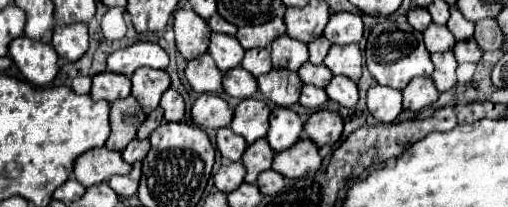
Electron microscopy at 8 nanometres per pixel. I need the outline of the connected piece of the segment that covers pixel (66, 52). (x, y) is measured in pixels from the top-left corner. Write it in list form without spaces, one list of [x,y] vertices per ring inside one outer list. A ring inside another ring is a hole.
[[[84,23],[54,27],[52,47],[66,61],[78,61],[88,49],[88,29]]]

